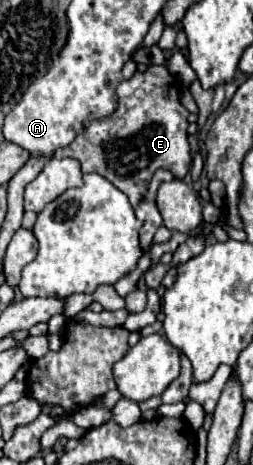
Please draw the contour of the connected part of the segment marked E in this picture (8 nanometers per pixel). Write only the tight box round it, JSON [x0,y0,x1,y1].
[54,66,192,208]

